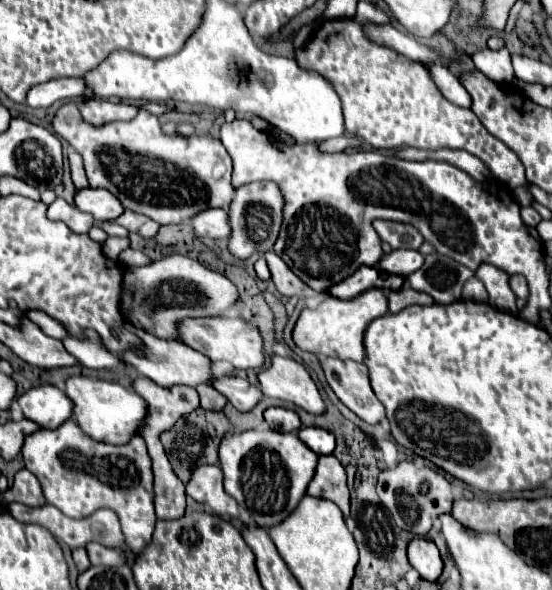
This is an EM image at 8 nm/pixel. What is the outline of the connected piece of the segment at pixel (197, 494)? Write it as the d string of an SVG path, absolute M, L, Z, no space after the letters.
M217 465L195 467L185 486L186 494L199 503L205 503L217 515L239 515L239 507L223 489L223 473Z

